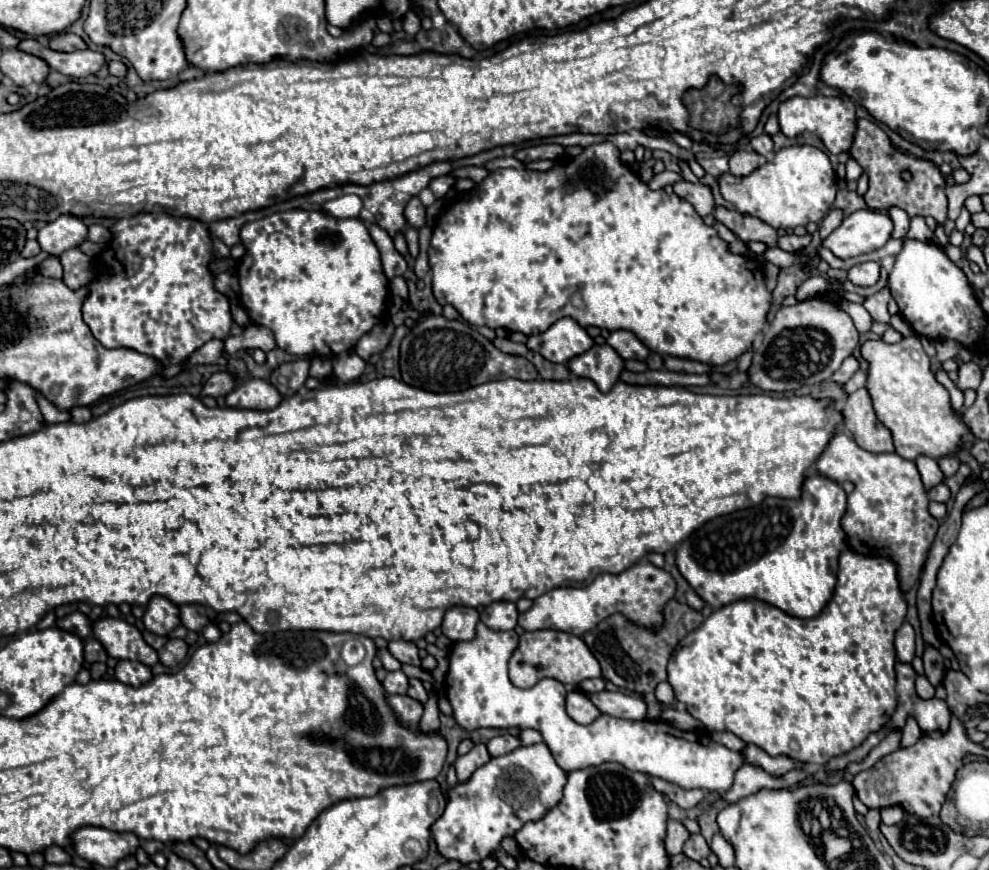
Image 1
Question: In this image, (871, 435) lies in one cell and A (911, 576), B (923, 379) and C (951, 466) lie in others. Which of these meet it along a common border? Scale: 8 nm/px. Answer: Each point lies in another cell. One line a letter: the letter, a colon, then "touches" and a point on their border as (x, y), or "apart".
A: touches (861, 446)
B: touches (878, 419)
C: apart

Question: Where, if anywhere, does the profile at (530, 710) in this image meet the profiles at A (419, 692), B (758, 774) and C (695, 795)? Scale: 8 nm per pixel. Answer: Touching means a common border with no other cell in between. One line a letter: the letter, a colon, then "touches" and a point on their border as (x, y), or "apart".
A: apart
B: touches (733, 779)
C: touches (677, 784)

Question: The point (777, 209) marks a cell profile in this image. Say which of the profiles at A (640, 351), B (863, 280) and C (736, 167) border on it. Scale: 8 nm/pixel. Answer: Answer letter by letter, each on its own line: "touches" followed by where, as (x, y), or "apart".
A: apart
B: apart
C: touches (748, 174)

